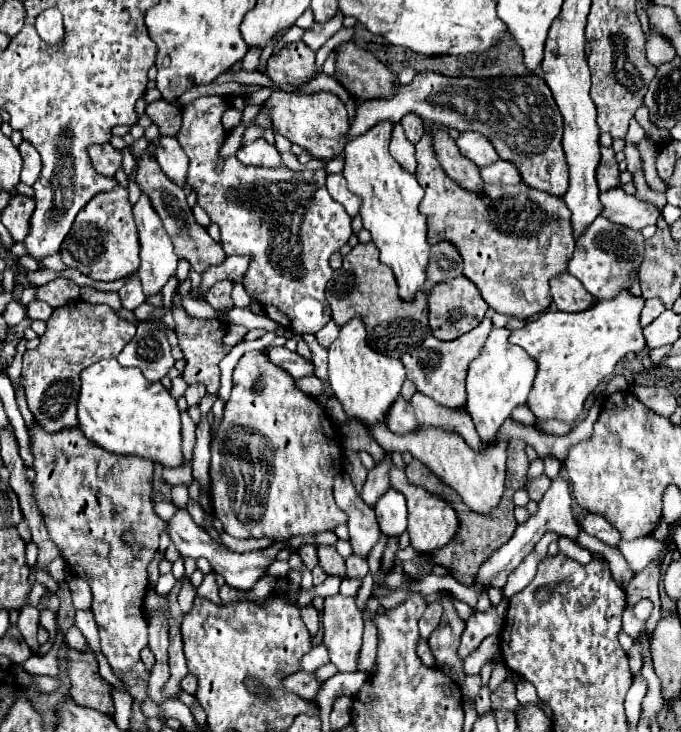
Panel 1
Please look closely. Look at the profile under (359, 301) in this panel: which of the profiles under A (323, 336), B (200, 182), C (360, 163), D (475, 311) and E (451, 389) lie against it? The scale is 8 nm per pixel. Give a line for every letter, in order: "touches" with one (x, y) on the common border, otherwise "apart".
A: touches (336, 323)
B: touches (327, 298)
C: touches (394, 274)
D: touches (428, 312)
E: touches (416, 347)

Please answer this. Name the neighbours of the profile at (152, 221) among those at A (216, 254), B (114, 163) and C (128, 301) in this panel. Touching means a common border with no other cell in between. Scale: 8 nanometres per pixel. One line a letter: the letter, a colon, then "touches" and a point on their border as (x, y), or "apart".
A: touches (162, 224)
B: apart
C: touches (141, 284)

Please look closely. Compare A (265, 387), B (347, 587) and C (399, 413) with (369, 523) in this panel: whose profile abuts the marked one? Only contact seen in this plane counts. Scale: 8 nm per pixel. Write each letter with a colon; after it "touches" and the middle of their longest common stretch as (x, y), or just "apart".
A: touches (335, 500)
B: apart
C: apart

